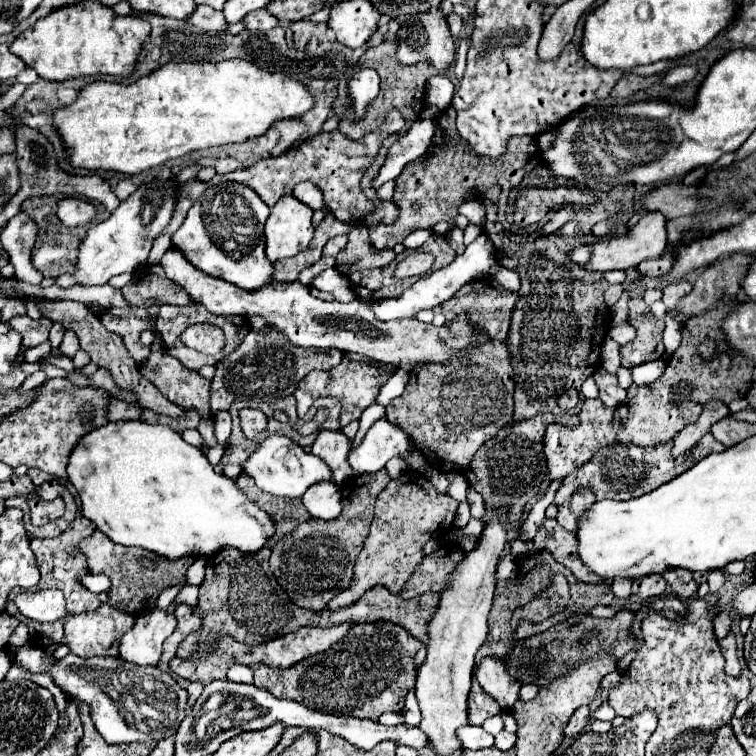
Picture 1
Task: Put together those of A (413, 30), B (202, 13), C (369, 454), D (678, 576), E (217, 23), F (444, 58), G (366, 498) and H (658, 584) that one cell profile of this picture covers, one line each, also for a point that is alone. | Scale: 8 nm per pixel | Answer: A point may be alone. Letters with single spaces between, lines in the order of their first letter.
A F
B E
C
D
G
H

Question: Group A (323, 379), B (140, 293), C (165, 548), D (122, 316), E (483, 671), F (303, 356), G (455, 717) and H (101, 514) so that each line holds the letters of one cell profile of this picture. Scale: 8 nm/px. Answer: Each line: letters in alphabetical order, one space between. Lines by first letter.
A
B
C H
D
E
F
G

